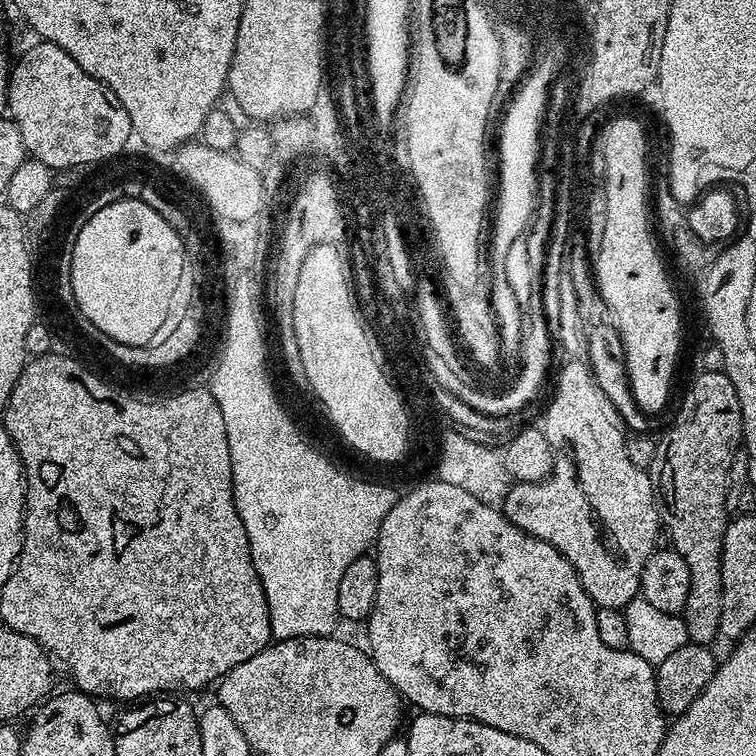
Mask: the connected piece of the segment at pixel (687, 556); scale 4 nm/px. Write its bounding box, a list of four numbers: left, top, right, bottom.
[654,371,744,646]

